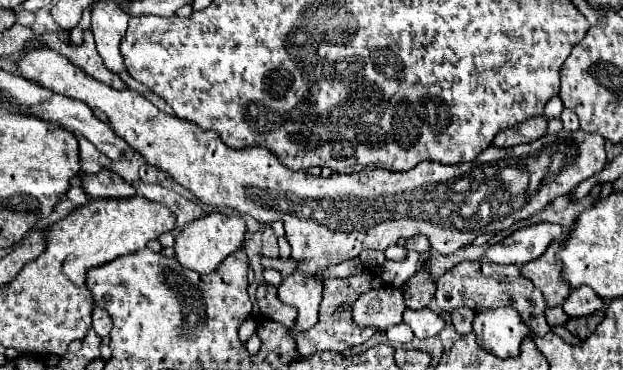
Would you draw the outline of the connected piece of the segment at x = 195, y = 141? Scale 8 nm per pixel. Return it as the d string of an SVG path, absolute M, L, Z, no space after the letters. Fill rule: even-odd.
M30 49L16 61L16 75L30 79L32 83L58 91L62 95L74 97L86 103L92 109L100 109L106 113L110 127L126 139L130 147L134 147L150 165L166 171L176 183L192 191L202 203L216 205L216 207L230 207L238 213L246 213L254 217L258 223L270 225L276 219L284 223L288 243L292 247L292 259L298 263L296 271L282 277L278 285L278 299L284 305L292 305L298 309L296 325L288 329L294 337L316 325L318 321L318 307L322 301L324 279L318 277L318 271L326 269L328 265L338 265L358 257L364 249L384 251L390 245L396 245L400 237L412 235L426 235L432 243L432 249L450 255L456 249L470 245L478 235L484 233L498 233L506 227L512 227L518 221L528 219L530 215L540 213L550 201L560 195L570 193L580 181L590 179L592 175L600 173L606 167L606 153L604 153L604 139L598 133L586 133L582 129L566 133L560 131L556 135L544 135L538 141L516 145L508 149L486 147L474 161L458 163L458 165L442 165L436 161L422 161L410 171L394 173L386 169L370 169L362 173L334 173L332 177L314 177L308 171L292 171L278 163L278 159L266 147L246 147L246 149L230 149L222 143L216 131L200 129L196 123L168 115L154 107L144 95L132 89L116 91L82 69L74 67L64 55L52 49ZM482 195L486 201L496 201L500 207L482 207Z

